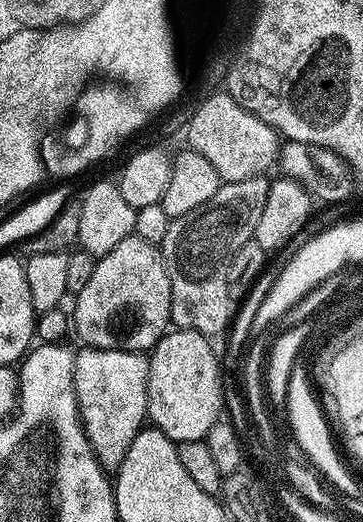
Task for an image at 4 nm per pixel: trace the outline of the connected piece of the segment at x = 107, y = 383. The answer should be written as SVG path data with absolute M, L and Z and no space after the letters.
M83 348L75 356L75 395L79 405L79 418L83 421L83 431L87 433L89 444L97 456L97 460L102 464L104 470L108 472L118 471L119 466L125 460L125 452L129 452L129 444L139 435L139 431L144 429L147 417L147 377L149 376L149 358L146 353L136 352L133 350L92 350Z

